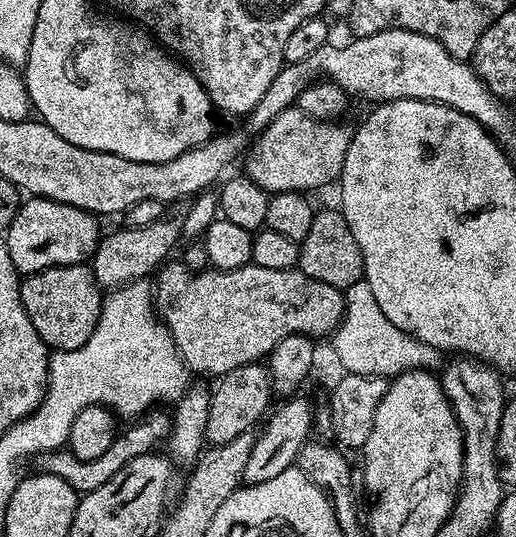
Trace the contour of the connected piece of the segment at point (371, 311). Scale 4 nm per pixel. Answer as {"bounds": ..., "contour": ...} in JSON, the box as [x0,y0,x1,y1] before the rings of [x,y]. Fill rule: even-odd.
{"bounds":[332,278,439,378],"contour":[[[365,278],[348,286],[344,290],[344,299],[346,309],[342,311],[342,320],[332,333],[332,341],[334,340],[334,356],[343,364],[346,372],[354,372],[358,376],[393,378],[399,372],[411,368],[434,370],[439,367],[439,349],[428,346],[423,340],[407,336],[396,326],[392,326],[392,322],[388,322],[388,314],[380,310],[380,302],[376,302],[372,286],[368,286]]]}

